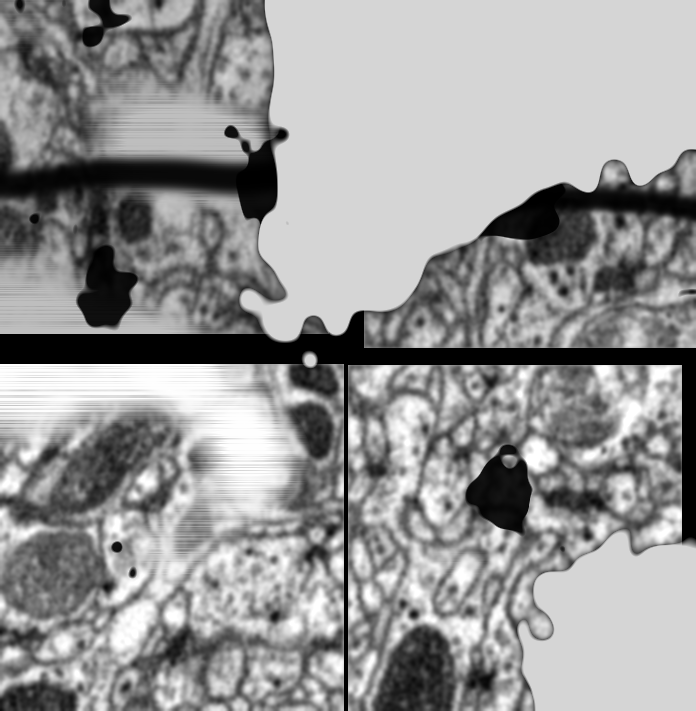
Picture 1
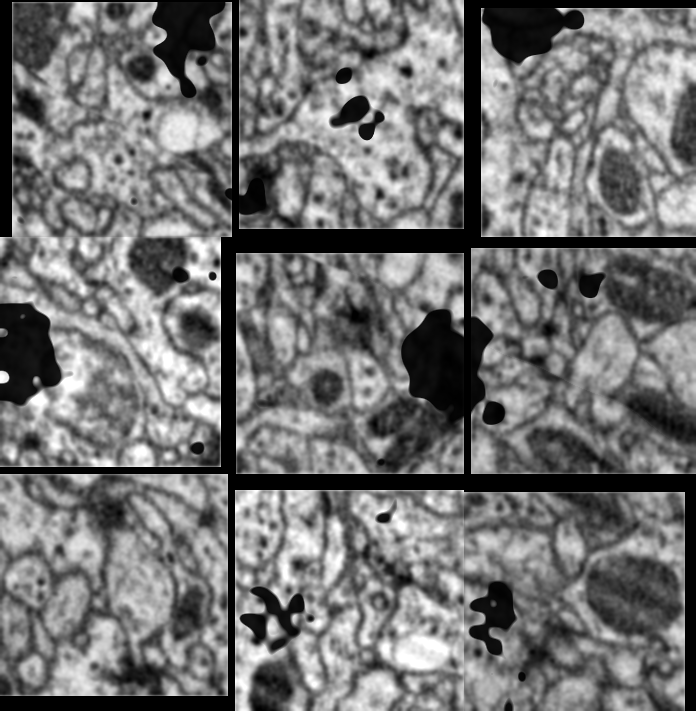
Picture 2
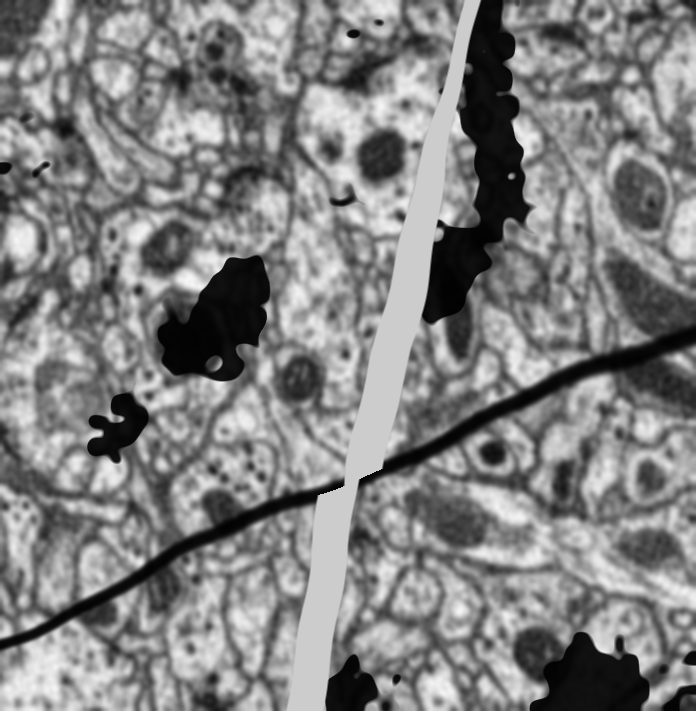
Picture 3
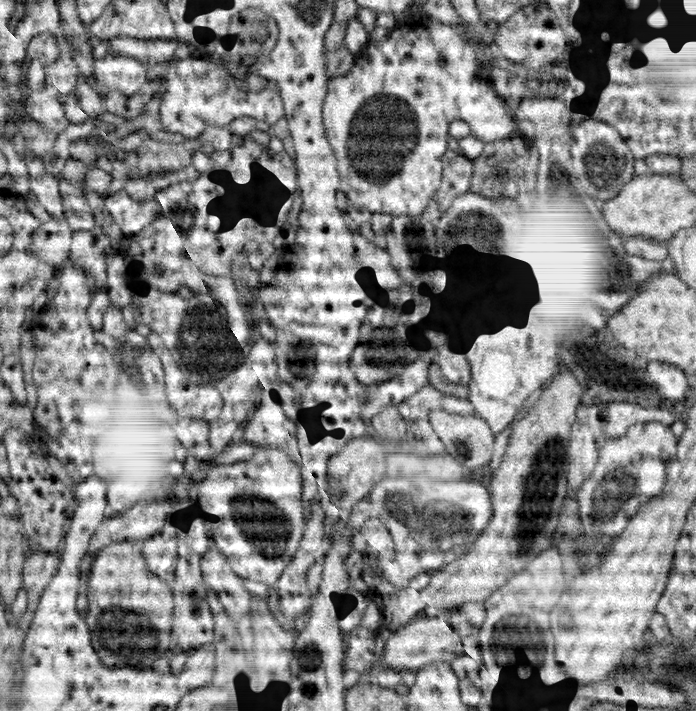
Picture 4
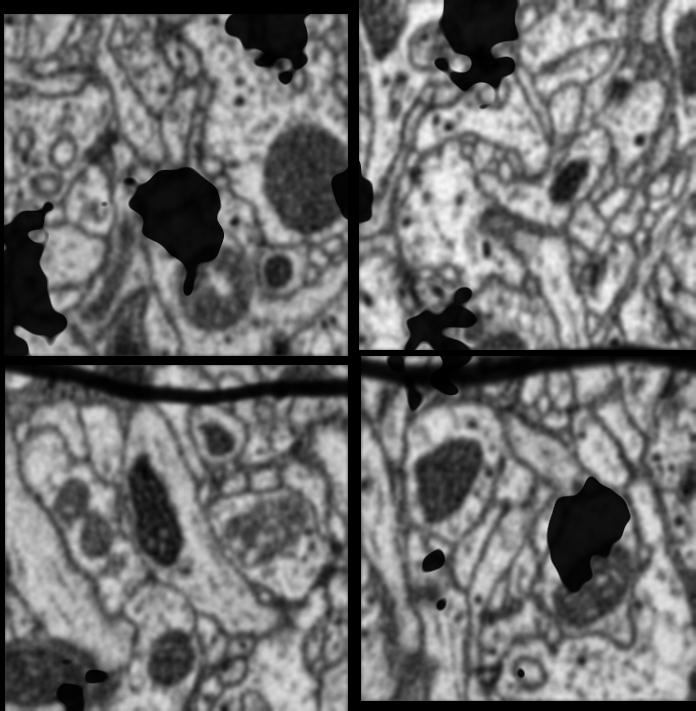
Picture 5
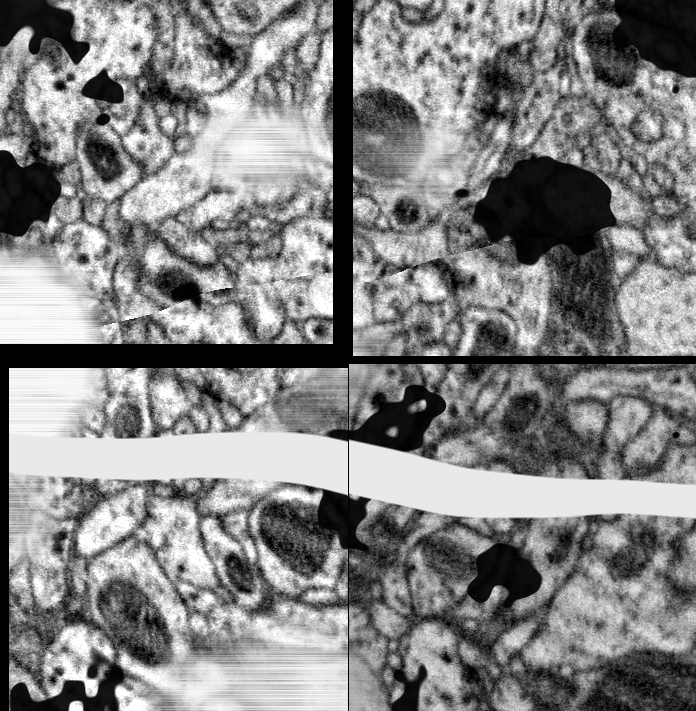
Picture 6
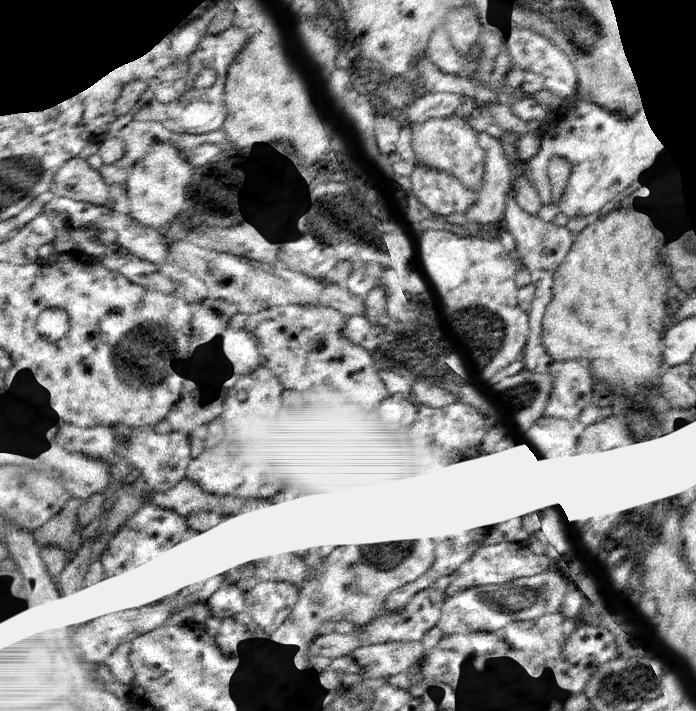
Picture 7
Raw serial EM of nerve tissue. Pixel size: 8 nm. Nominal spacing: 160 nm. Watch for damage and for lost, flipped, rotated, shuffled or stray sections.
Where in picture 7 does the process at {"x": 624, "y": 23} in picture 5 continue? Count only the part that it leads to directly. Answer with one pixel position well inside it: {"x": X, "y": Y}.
{"x": 184, "y": 680}

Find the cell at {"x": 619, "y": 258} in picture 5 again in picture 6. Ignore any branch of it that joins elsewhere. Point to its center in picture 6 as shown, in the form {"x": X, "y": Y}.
{"x": 86, "y": 259}

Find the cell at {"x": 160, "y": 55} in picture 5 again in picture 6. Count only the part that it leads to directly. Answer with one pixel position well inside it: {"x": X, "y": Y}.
{"x": 544, "y": 56}

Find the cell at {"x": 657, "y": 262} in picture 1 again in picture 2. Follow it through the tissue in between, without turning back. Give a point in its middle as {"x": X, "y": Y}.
{"x": 51, "y": 262}

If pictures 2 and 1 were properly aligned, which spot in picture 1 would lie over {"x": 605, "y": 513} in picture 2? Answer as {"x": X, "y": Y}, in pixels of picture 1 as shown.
{"x": 85, "y": 484}

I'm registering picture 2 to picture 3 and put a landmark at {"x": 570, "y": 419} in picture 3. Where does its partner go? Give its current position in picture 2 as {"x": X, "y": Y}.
{"x": 573, "y": 452}

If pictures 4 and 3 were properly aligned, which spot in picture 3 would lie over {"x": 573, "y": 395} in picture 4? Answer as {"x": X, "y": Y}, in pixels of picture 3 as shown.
{"x": 597, "y": 390}

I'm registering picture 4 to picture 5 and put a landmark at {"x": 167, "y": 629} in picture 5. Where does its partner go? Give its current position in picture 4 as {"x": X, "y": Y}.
{"x": 524, "y": 616}

